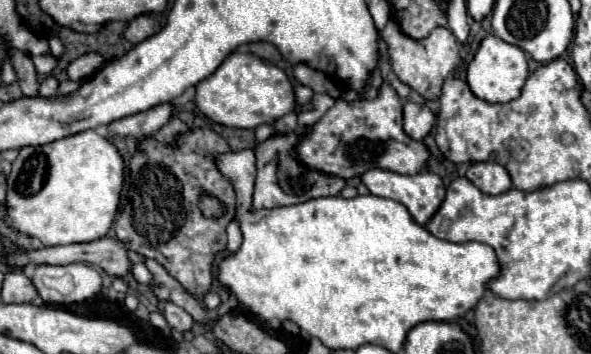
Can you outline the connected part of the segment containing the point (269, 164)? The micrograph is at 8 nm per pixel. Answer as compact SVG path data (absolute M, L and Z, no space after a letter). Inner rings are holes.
M275 134L255 148L255 156L257 156L257 180L255 180L255 190L253 190L253 208L255 210L291 206L291 204L303 202L303 198L307 200L307 198L319 198L319 196L337 196L341 192L341 188L345 186L343 178L327 176L327 174L321 174L321 172L311 170L305 164L301 164L293 152L293 140L295 140L295 136Z

